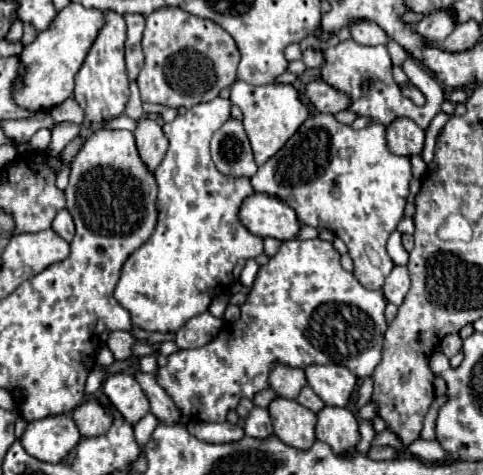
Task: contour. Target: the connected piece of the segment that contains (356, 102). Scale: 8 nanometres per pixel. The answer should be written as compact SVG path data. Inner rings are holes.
M353 38L345 40L345 42L339 42L337 46L331 46L323 52L323 58L325 58L325 64L321 68L321 78L347 92L351 96L351 106L349 110L357 112L359 116L369 116L373 118L373 122L379 122L383 126L391 124L395 118L399 116L407 116L411 118L413 122L417 122L421 128L427 128L429 122L433 120L433 116L441 110L441 104L444 102L444 93L441 85L434 76L422 68L422 77L428 77L430 79L430 88L426 94L425 106L415 106L409 98L405 98L399 90L399 86L395 84L393 76L391 76L391 58L389 58L389 52L385 46L363 46L363 44L357 44Z

